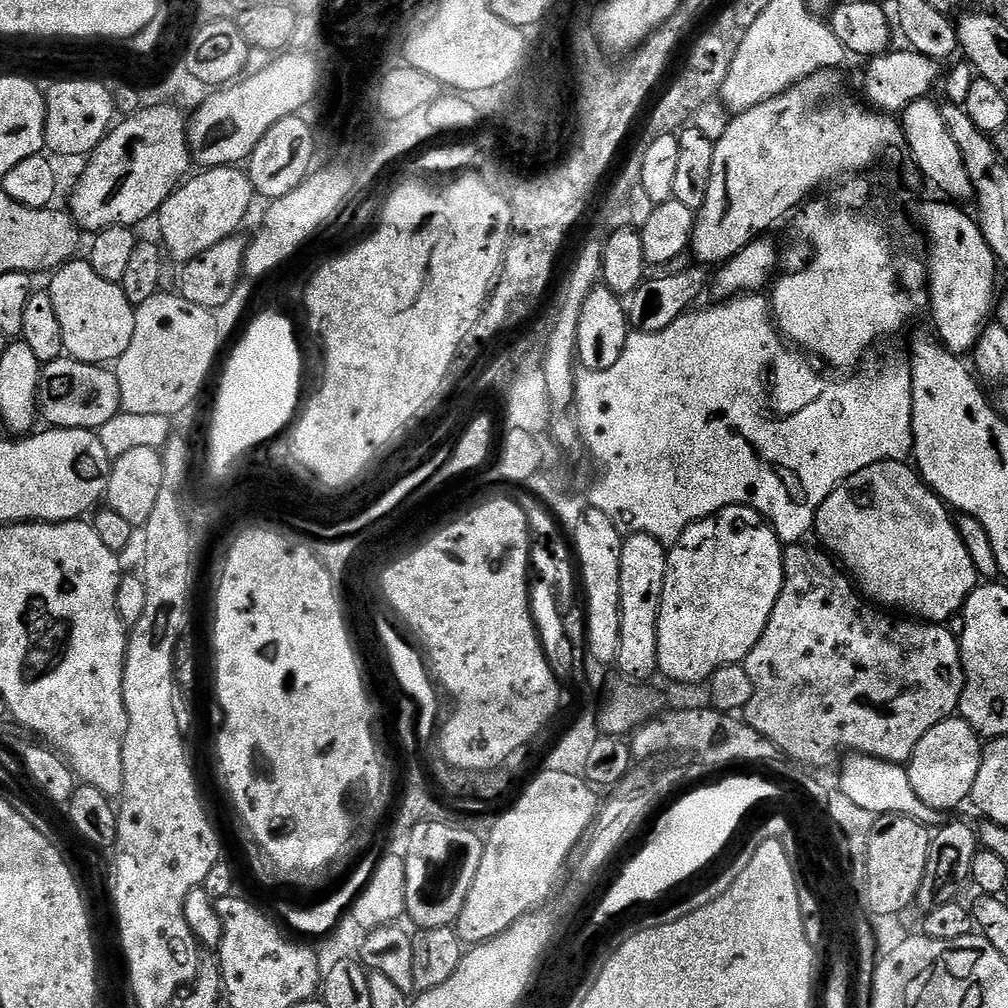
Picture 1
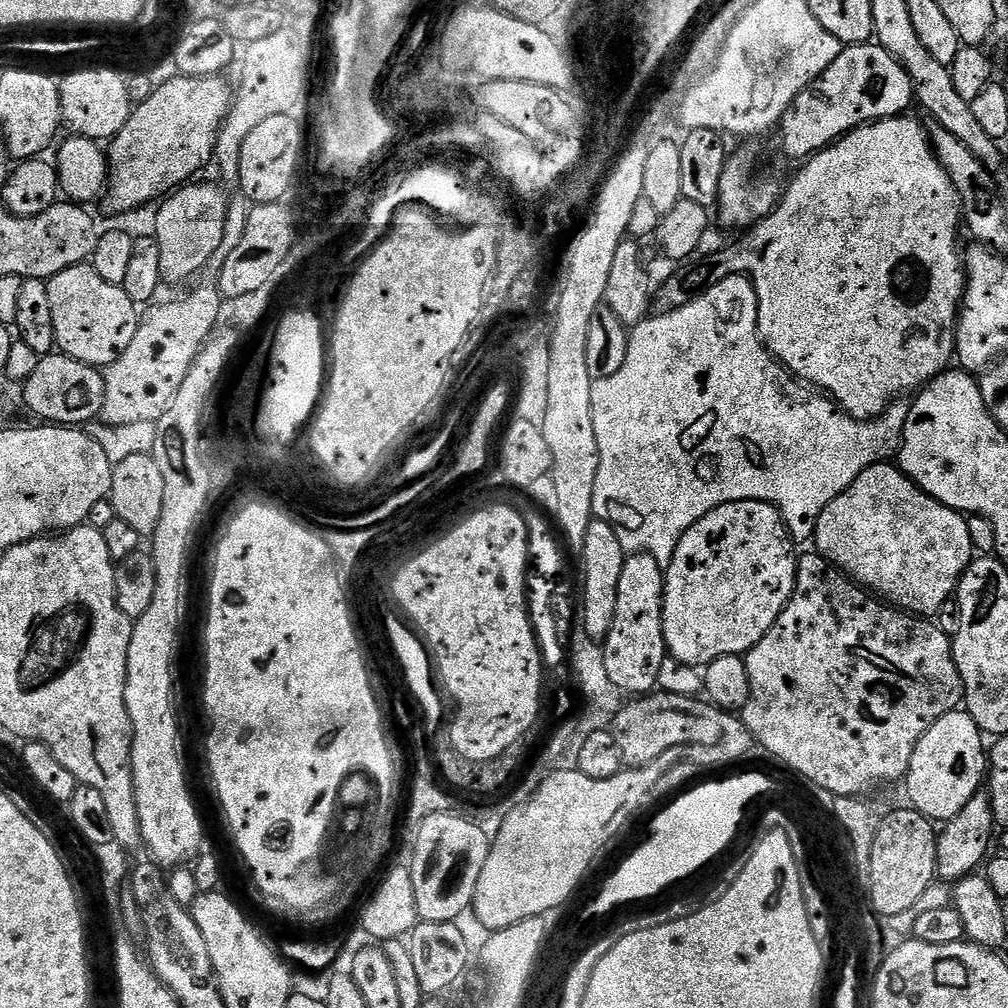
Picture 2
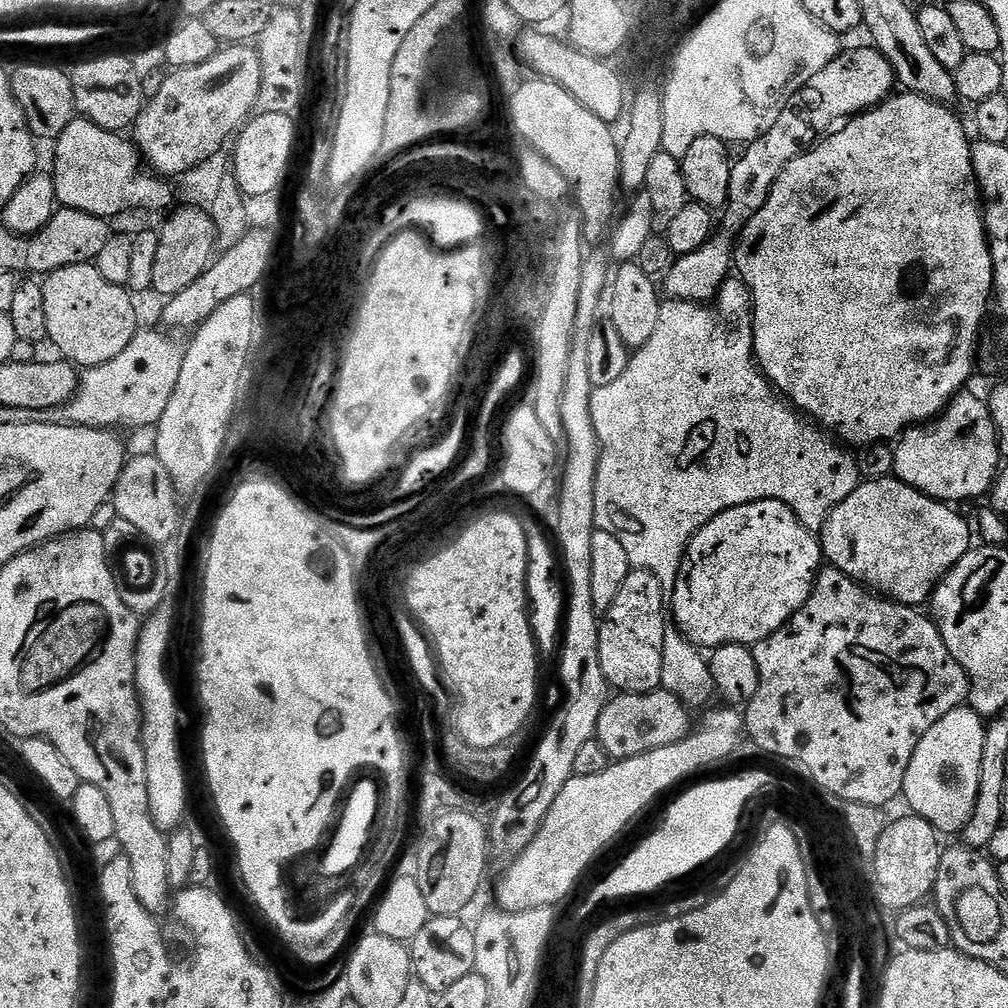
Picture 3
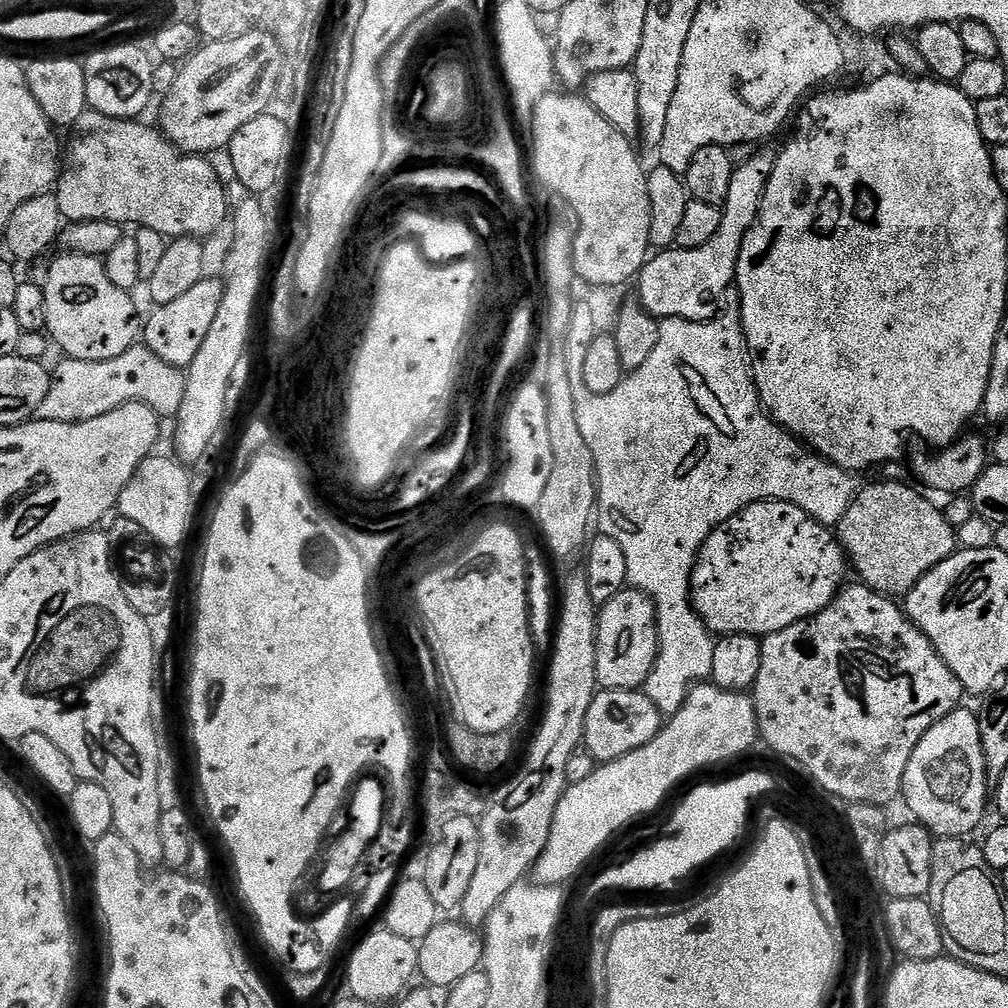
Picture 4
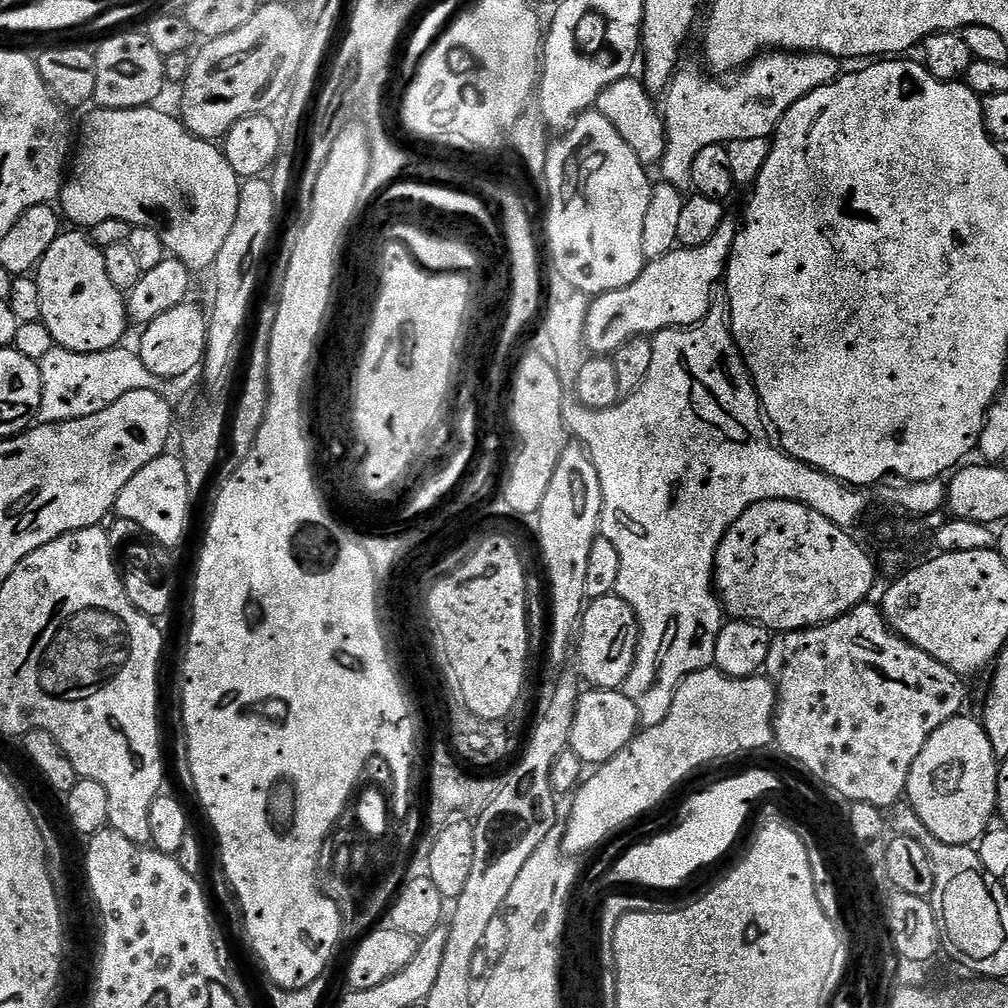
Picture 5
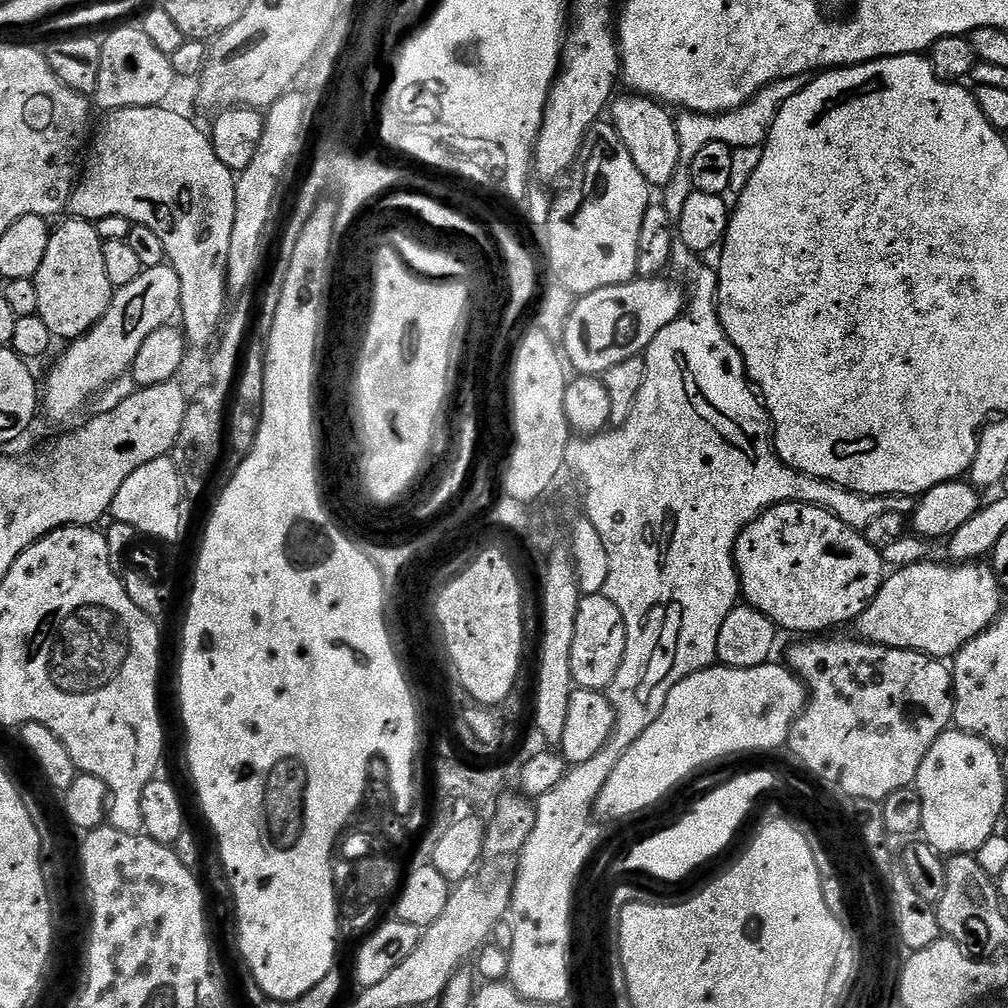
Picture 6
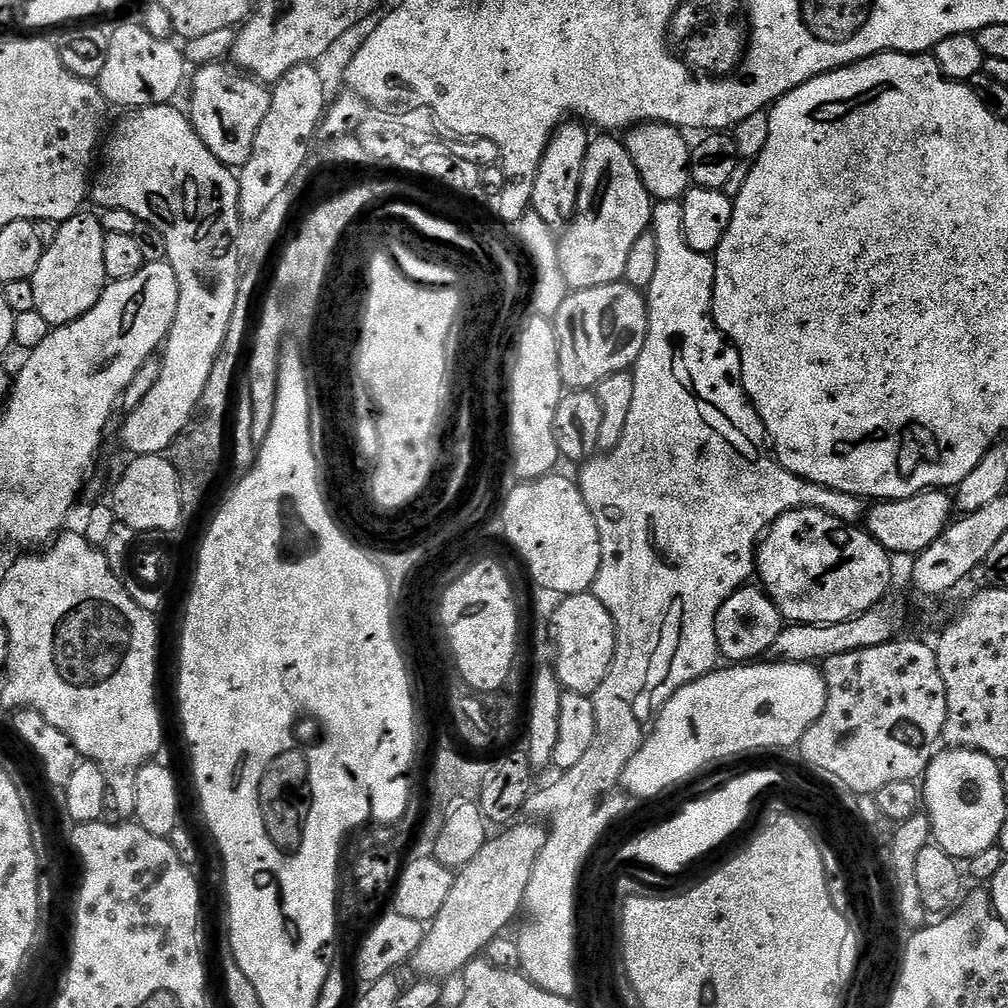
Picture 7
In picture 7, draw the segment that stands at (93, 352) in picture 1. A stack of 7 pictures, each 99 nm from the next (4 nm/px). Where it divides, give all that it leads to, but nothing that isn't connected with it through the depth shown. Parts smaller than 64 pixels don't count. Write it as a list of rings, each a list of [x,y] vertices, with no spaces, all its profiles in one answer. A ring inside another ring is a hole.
[[[88,210],[81,211],[69,220],[59,221],[52,240],[47,241],[42,262],[38,262],[38,270],[32,275],[34,286],[34,306],[42,318],[52,328],[61,328],[64,324],[73,324],[82,314],[94,310],[98,298],[102,298],[109,283],[106,274],[106,262],[102,254],[104,228],[100,224],[99,215],[91,216]]]

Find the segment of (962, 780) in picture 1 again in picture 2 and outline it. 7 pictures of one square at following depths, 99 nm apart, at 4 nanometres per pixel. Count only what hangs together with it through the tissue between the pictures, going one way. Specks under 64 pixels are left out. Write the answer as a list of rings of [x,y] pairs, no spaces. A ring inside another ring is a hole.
[[[957,710],[938,718],[938,722],[934,722],[934,726],[930,726],[918,742],[914,758],[910,758],[910,770],[906,777],[907,803],[927,820],[953,820],[985,783],[989,753],[986,744],[984,748],[983,739],[980,728],[967,711]]]

